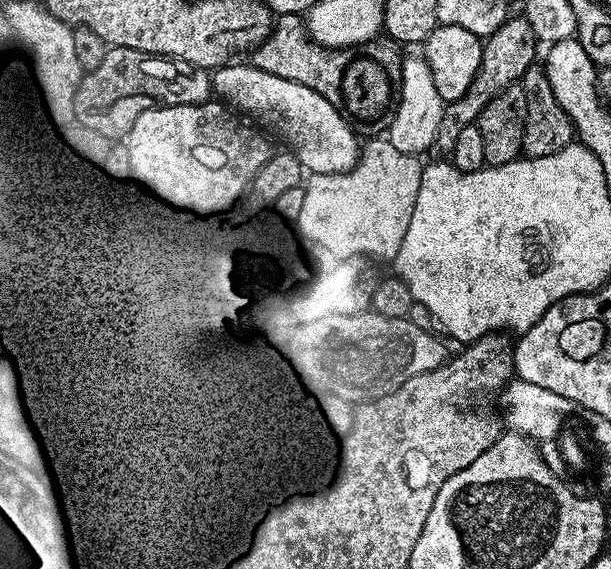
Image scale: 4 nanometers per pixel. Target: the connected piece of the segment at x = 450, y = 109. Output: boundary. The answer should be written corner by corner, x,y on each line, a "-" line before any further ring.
523,16
509,17
508,21
500,25
499,30
488,35
484,42
482,64
480,71
476,74
476,79
462,96
458,96
458,100
445,105
435,145
437,151
441,150
444,153
441,155
451,155
454,140
458,140
462,128
477,125
482,108
486,108
486,104
490,104
490,100
494,100
494,96
498,96
506,88
517,85
527,75
528,69
537,61
536,48
538,48
538,41
534,30
530,28
530,24

